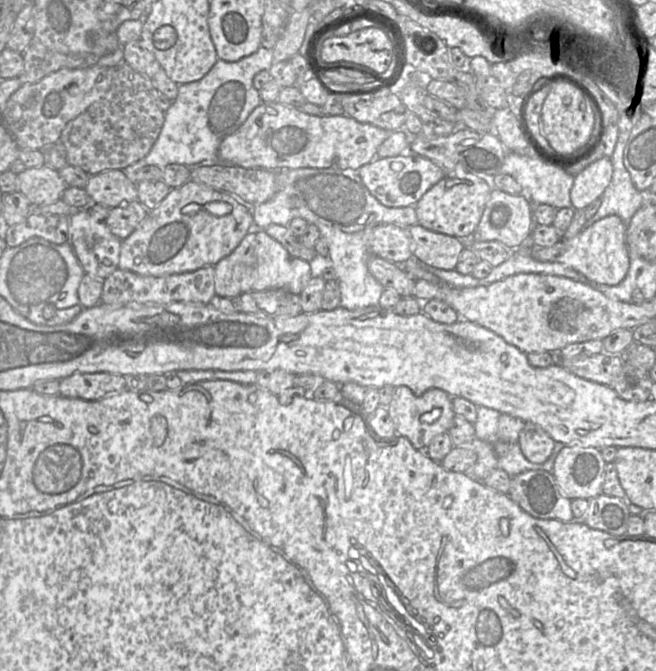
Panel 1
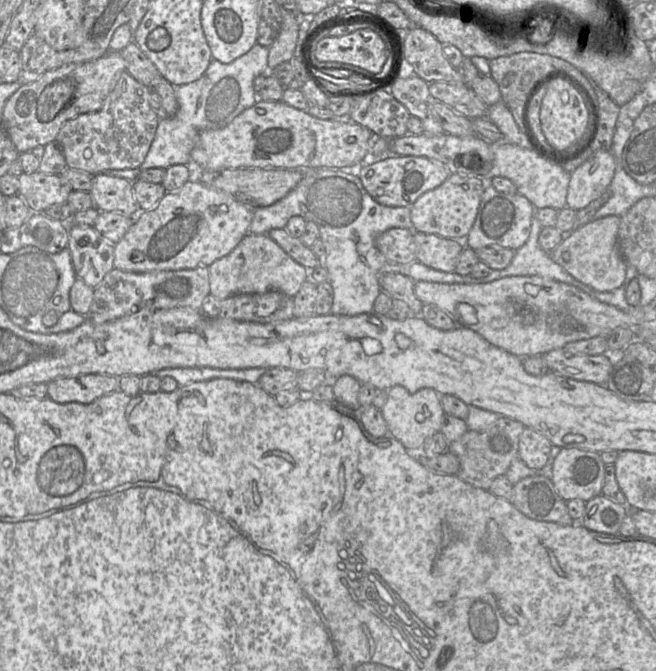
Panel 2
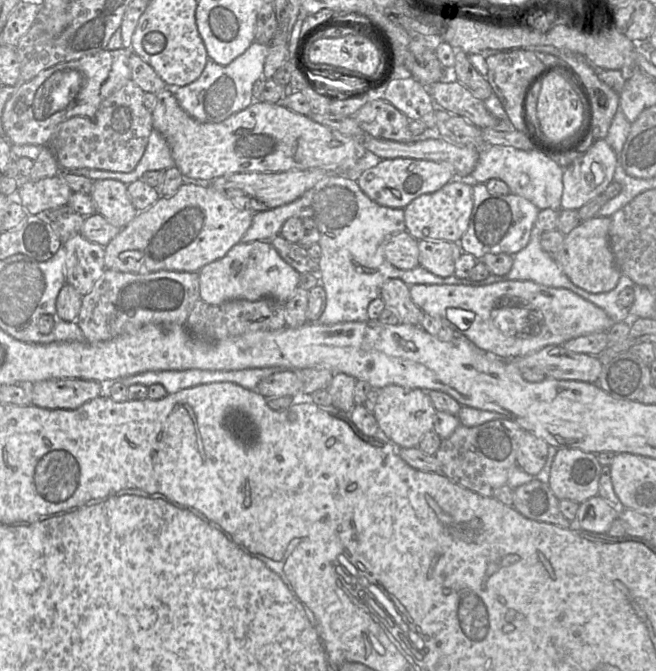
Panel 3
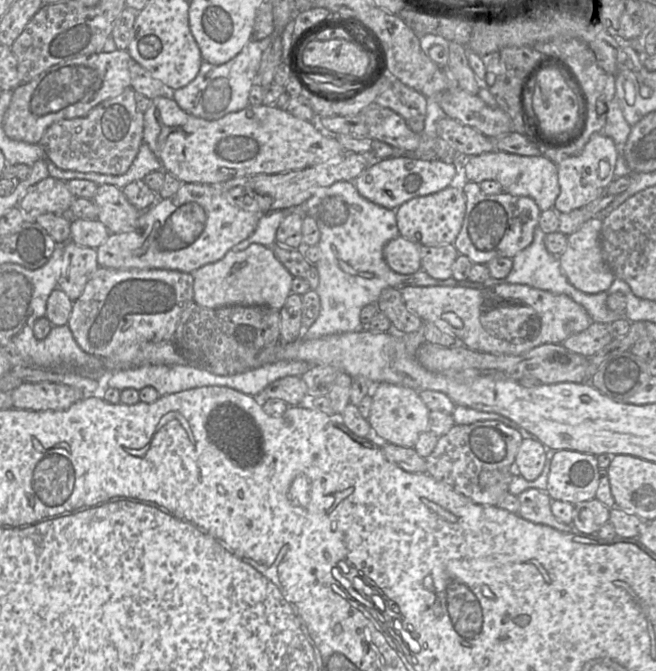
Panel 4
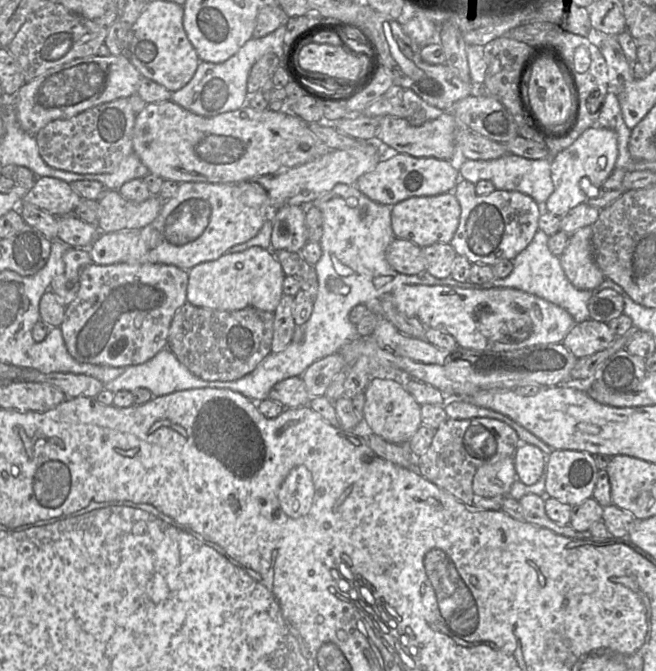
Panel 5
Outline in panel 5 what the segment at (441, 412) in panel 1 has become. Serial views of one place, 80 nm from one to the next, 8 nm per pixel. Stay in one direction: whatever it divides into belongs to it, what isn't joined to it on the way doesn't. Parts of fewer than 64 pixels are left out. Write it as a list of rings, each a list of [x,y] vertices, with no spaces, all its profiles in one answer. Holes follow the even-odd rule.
[[[377,378],[370,380],[365,391],[364,422],[374,434],[394,444],[408,444],[410,438],[422,425],[421,405],[406,390],[400,378]]]

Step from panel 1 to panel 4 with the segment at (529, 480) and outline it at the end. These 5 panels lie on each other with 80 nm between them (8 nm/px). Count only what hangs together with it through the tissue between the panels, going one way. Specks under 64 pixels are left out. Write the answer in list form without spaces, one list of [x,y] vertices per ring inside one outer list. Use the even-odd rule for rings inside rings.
[[[529,488],[518,496],[520,509],[518,515],[535,524],[551,527],[563,533],[577,533],[571,525],[558,521],[551,512],[552,499],[547,491]]]

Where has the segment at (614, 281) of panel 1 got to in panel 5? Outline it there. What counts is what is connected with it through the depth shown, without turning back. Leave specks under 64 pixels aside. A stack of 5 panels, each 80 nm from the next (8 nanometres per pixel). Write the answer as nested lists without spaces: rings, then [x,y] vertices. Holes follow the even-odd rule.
[[[585,226],[570,235],[560,258],[562,269],[571,284],[580,290],[595,291],[605,276],[596,265],[592,250],[592,226]]]

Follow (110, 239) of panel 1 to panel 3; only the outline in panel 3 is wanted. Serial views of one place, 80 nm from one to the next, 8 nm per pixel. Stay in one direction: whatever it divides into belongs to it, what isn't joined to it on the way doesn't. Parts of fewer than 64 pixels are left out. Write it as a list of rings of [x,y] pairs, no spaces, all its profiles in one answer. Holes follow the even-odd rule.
[[[77,233],[63,242],[66,250],[65,284],[73,286],[82,296],[88,294],[104,273],[103,246]]]

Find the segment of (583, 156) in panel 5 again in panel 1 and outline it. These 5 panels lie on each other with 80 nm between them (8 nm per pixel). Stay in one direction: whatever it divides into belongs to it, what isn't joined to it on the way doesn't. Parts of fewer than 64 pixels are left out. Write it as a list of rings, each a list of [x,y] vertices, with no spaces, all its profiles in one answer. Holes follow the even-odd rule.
[[[608,157],[596,160],[575,175],[570,191],[573,209],[585,209],[594,200],[600,198],[609,185],[612,175],[612,163]]]

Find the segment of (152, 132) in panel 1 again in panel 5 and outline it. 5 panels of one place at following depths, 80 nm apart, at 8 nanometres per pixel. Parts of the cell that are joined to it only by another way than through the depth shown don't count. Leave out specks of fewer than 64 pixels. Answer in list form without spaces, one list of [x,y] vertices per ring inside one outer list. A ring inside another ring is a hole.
[[[118,98],[71,118],[53,120],[35,135],[39,154],[48,166],[57,170],[76,174],[112,173],[123,158],[134,153],[135,118],[128,98]]]

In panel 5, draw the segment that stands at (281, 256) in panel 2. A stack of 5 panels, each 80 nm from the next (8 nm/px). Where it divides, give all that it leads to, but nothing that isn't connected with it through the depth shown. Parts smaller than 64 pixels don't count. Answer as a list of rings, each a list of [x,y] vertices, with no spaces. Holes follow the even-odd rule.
[[[250,247],[242,252],[225,253],[216,260],[188,270],[187,303],[221,311],[252,307],[274,313],[283,293],[285,274],[272,249]]]

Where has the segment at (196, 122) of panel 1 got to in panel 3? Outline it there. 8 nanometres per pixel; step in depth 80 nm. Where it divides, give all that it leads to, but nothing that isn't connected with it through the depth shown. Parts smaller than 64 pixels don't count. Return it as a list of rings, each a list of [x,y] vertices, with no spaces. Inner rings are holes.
[[[254,41],[243,54],[226,66],[208,59],[201,75],[186,86],[171,88],[173,94],[180,107],[196,121],[222,122],[254,102],[252,88],[254,83],[263,77],[264,63],[268,53],[269,45]],[[153,129],[149,136],[148,143],[142,158],[138,162],[135,169],[131,172],[112,172],[91,168],[78,168],[62,171],[85,176],[92,181],[113,179],[128,185],[136,180],[141,179],[141,177],[147,171],[166,171],[167,169],[174,166],[175,162],[173,160],[168,142],[160,132]]]

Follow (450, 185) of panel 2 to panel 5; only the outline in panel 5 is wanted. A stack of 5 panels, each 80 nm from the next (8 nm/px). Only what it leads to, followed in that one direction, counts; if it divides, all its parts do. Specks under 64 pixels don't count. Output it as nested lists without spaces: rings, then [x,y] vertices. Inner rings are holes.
[[[453,192],[435,196],[417,196],[391,208],[391,227],[395,238],[413,242],[420,248],[437,243],[450,243],[460,221],[461,208]]]

